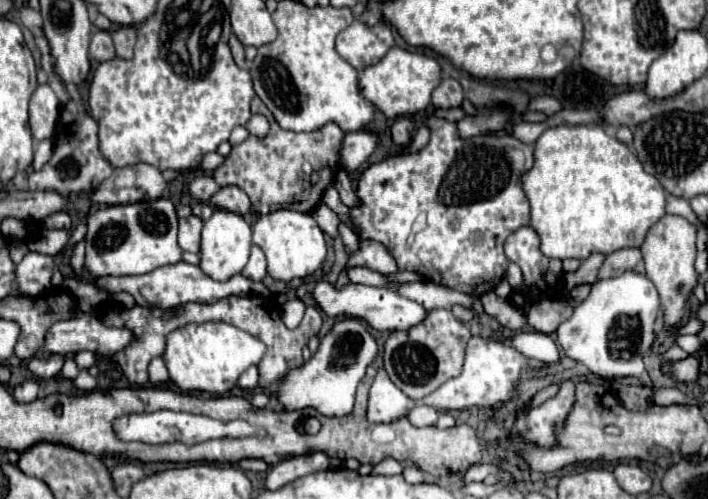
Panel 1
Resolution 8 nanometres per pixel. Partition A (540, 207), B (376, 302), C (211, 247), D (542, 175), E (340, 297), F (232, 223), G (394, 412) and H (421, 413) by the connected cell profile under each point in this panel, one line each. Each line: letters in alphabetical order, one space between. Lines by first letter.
A D
B E
C F
G
H

